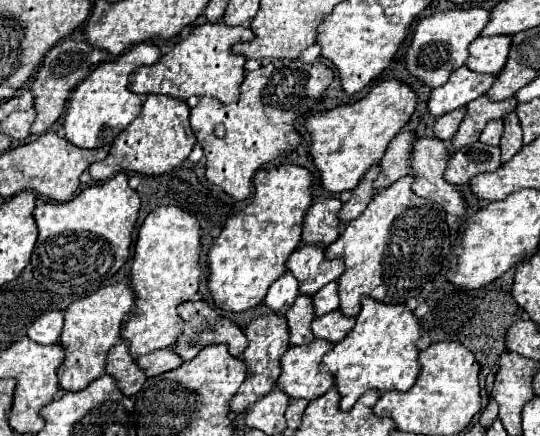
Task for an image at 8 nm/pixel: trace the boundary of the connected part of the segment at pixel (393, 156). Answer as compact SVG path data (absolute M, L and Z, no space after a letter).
M408 130L394 136L394 140L388 144L388 150L384 152L384 156L378 162L380 174L374 180L374 190L384 190L386 186L390 186L396 180L410 174L408 156L410 156L410 148L412 148L414 138L416 138L416 134L412 134Z

